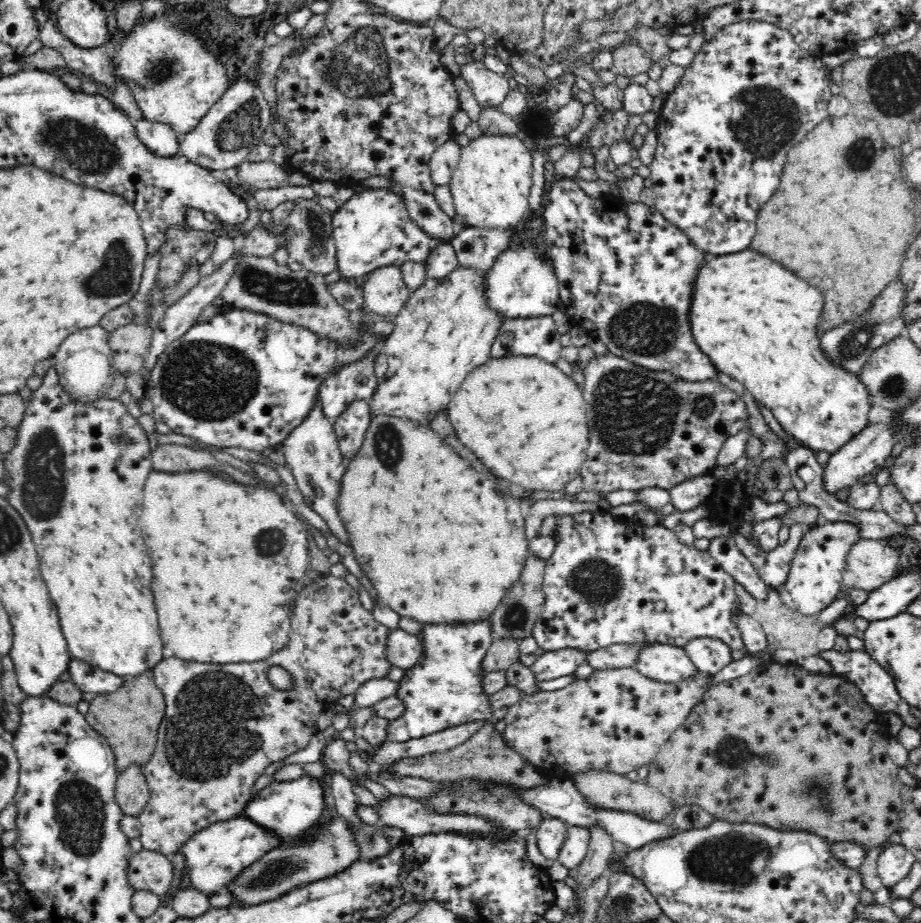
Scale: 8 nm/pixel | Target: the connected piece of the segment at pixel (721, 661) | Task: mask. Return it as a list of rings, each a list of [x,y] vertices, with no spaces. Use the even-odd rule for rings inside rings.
[[[714,637],[689,640],[684,644],[683,649],[699,672],[712,675],[733,660],[730,655],[731,648]]]

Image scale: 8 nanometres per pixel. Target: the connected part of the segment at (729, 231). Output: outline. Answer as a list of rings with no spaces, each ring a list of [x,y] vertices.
[[[742,20],[729,24],[712,37],[708,37],[694,55],[692,62],[683,68],[684,76],[680,78],[674,90],[666,94],[660,113],[657,115],[655,124],[657,147],[653,161],[649,165],[651,188],[654,193],[653,206],[665,216],[666,220],[680,227],[694,241],[695,246],[708,255],[729,255],[749,248],[756,232],[756,214],[778,188],[788,150],[828,116],[828,100],[832,92],[823,68],[822,61],[815,54],[800,48],[786,29],[766,21]]]

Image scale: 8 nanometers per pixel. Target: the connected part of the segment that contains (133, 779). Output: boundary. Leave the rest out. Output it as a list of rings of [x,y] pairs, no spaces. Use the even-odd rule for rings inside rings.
[[[132,764],[118,774],[115,798],[126,815],[138,817],[150,796],[150,788],[142,773],[142,766]]]

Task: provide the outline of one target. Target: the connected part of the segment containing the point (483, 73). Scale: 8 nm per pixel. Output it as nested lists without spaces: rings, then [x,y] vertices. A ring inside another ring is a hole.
[[[468,61],[460,64],[459,70],[459,77],[466,81],[481,106],[500,106],[510,90],[509,80],[502,74],[488,70],[483,61]]]

